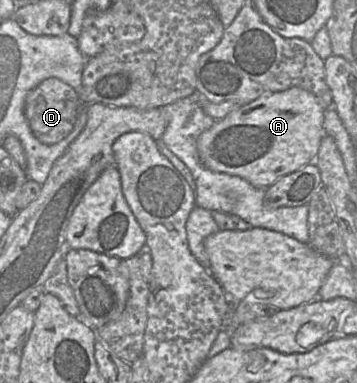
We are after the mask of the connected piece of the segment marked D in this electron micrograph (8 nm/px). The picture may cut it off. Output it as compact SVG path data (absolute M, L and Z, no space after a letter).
M47 78L28 93L24 113L34 136L43 144L53 145L70 134L81 105L78 93L71 86L57 78Z

